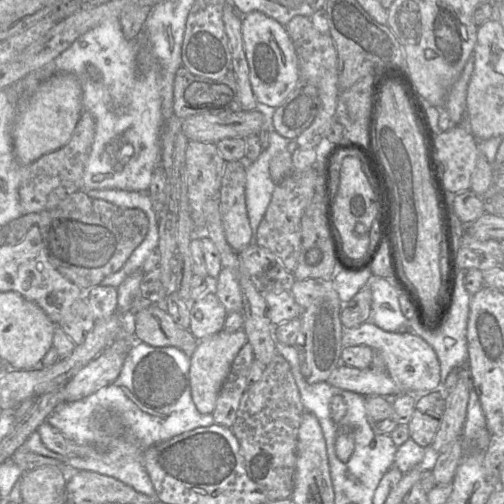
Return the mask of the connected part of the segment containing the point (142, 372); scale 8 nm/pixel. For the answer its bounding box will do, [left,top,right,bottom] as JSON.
[46,342,215,498]

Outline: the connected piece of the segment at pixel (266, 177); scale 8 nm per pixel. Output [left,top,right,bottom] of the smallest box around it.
[246,131,298,245]

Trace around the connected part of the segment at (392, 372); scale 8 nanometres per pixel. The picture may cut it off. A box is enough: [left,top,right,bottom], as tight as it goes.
[342,321,440,394]

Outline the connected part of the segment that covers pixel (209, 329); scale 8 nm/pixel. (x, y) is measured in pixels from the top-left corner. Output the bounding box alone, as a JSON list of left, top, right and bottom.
[189,289,228,341]

